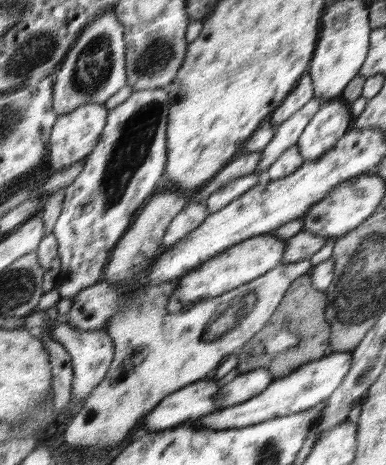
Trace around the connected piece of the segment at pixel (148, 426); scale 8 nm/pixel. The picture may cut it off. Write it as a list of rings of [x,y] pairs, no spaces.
[[[213,379],[204,380],[204,382],[196,381],[196,386],[186,385],[182,389],[175,390],[174,393],[169,394],[168,397],[163,398],[154,409],[145,416],[141,421],[144,424],[142,432],[154,432],[171,429],[177,427],[176,424],[186,424],[188,421],[199,420],[220,408],[217,405],[217,394],[220,393],[220,386],[217,381]]]

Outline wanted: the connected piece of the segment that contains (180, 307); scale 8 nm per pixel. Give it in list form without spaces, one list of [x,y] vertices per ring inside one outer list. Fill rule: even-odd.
[[[273,232],[262,233],[246,241],[240,241],[177,280],[178,288],[167,302],[167,310],[172,313],[186,312],[190,310],[192,304],[204,301],[205,298],[220,297],[223,293],[255,281],[256,278],[262,277],[268,270],[274,269],[282,262],[286,248],[287,240],[278,240]]]

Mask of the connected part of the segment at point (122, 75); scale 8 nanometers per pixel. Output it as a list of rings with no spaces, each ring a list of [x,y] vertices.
[[[107,10],[90,22],[82,36],[71,46],[54,74],[55,110],[60,116],[83,104],[107,105],[110,97],[118,94],[118,90],[127,84],[123,30],[115,12]]]

